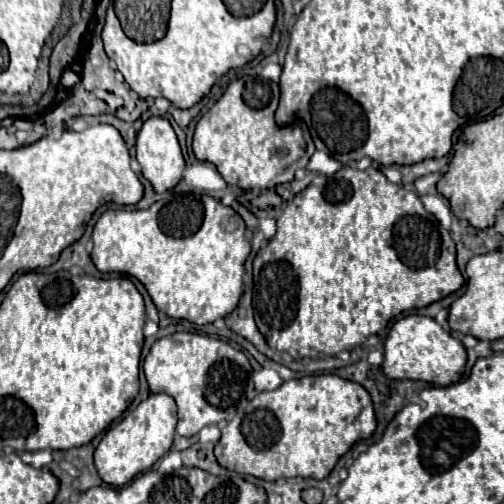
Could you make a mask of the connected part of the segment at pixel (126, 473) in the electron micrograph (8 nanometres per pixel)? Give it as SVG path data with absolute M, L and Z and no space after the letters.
M151 393L145 401L139 403L135 411L127 413L99 441L95 449L95 467L99 477L107 485L121 487L129 483L135 475L147 471L163 453L171 449L175 437L175 425L177 425L175 401L165 393L157 393L157 395Z

